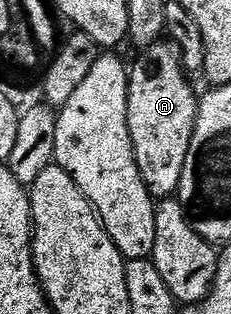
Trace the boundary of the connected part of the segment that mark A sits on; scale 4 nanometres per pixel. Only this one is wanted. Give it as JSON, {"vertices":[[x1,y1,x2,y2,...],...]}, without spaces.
{"vertices":[[154,43,137,56,140,57,136,65,131,65,128,77,128,129,134,158,153,197,172,198,180,187,182,166,186,166,186,150,190,150,190,138,194,134,198,96,188,85,189,77,179,55,167,43]]}

